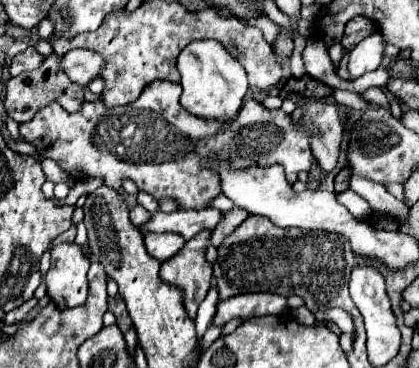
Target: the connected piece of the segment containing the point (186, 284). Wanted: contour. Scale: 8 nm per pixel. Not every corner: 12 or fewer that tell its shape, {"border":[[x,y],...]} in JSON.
{"border":[[211,233],[187,241],[161,263],[159,277],[183,289],[191,319],[213,271],[205,259]]}

